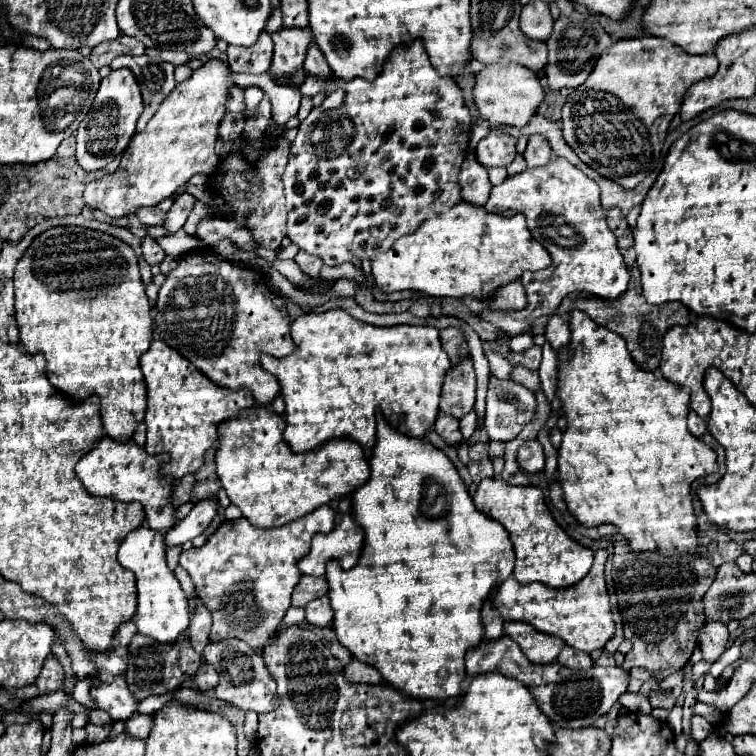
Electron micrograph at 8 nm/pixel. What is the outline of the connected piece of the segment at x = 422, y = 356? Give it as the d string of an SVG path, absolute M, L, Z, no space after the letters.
M328 310L322 314L304 314L300 318L296 318L292 322L292 340L296 344L296 350L286 356L286 358L272 358L272 356L262 356L262 368L268 370L270 374L274 374L280 382L282 388L282 396L286 402L286 430L284 430L284 440L288 442L290 450L296 454L304 454L304 452L314 452L318 450L322 444L326 444L332 438L350 438L354 442L358 442L362 448L372 448L376 442L376 412L380 410L384 420L398 432L412 436L412 438L424 438L426 432L430 430L430 426L436 422L438 414L440 414L440 394L442 394L442 384L444 384L444 376L450 370L450 360L448 354L442 350L440 340L438 340L438 330L436 328L428 328L428 326L392 326L392 328L378 328L378 326L370 326L370 324L362 324L356 318L352 318L346 310Z

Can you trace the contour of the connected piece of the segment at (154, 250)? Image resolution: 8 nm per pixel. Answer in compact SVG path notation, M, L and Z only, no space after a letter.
M146 236L146 238L142 240L142 252L144 252L144 260L146 260L150 266L160 264L160 262L166 258L166 252L164 252L164 250L156 244L156 240L150 238L150 236Z

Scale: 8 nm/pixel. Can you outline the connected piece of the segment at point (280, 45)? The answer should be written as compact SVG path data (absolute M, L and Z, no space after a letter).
M282 28L280 32L272 34L272 40L274 40L274 60L270 66L270 74L276 84L282 84L284 80L290 80L294 74L302 70L306 50L312 42L312 32L310 28L304 30Z

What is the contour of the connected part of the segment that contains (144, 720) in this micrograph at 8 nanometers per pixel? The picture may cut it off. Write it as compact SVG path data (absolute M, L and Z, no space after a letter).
M136 714L134 718L130 718L126 722L126 732L132 736L138 736L142 740L146 740L150 736L150 730L152 730L152 716Z

